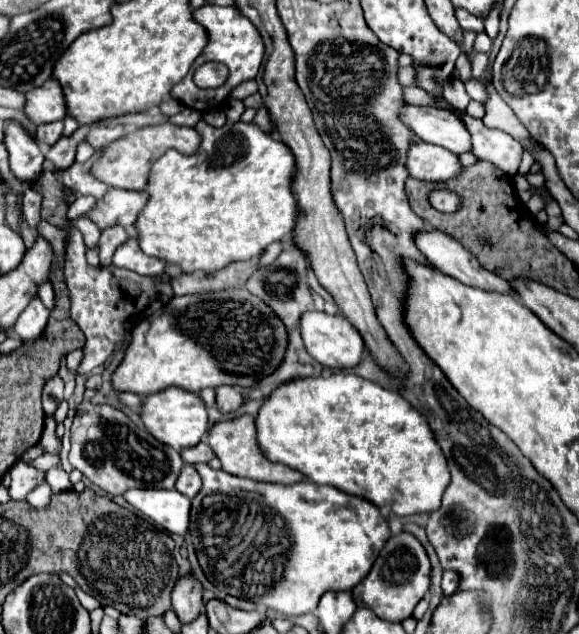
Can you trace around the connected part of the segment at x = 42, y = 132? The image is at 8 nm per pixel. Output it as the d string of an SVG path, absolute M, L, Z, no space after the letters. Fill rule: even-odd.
M54 121L54 123L44 123L42 127L36 127L36 139L40 143L46 143L46 145L52 145L60 139L62 135L62 129L64 129L64 121Z

